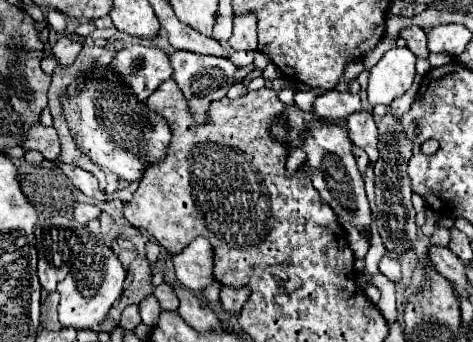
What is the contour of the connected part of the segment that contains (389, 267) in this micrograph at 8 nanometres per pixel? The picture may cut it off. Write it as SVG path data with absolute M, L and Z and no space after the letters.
M384 254L384 258L380 260L380 272L382 272L384 276L388 276L392 282L398 282L398 280L402 278L398 260L392 260L392 258L388 258L388 254Z

